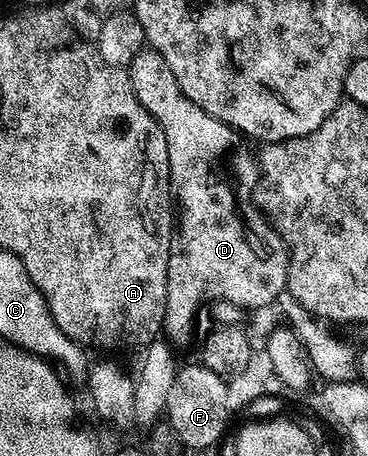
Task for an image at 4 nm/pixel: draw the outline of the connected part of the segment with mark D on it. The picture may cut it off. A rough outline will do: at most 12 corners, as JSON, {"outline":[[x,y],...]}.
{"outline":[[149,46],[130,85],[168,146],[176,235],[162,323],[186,344],[202,304],[266,308],[286,243],[252,208],[233,128]]}

